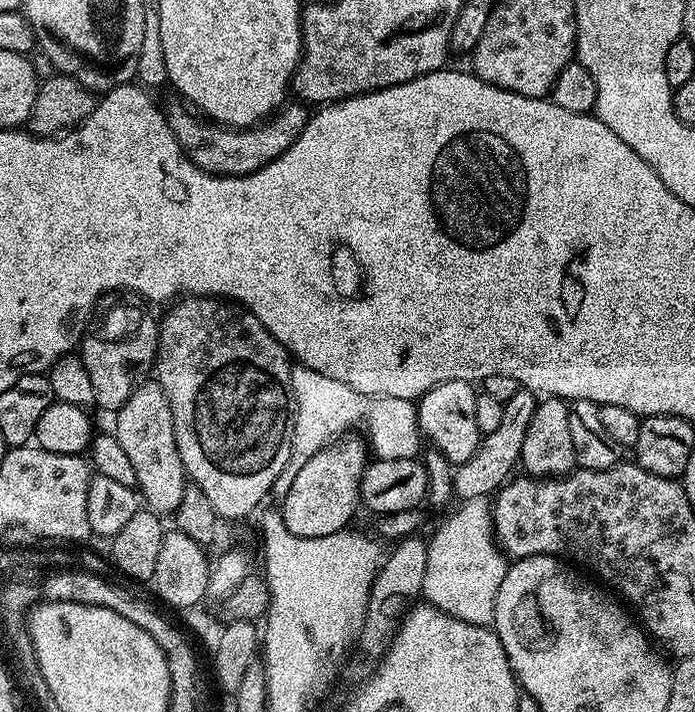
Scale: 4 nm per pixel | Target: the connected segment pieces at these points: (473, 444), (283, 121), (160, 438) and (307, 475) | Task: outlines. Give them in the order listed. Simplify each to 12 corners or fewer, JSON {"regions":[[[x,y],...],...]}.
{"regions":[[[444,380],[416,404],[421,433],[453,466],[482,439],[478,392]],[[292,102],[255,128],[167,113],[189,158],[215,176],[274,162],[310,116]],[[141,382],[115,413],[143,503],[175,513],[186,487],[174,414]],[[356,434],[318,450],[278,511],[298,538],[345,531],[370,449]]]}

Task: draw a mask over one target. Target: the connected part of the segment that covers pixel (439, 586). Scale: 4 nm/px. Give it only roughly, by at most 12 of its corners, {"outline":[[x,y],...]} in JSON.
{"outline":[[465,500],[427,541],[422,596],[491,618],[505,556],[492,505]]}

